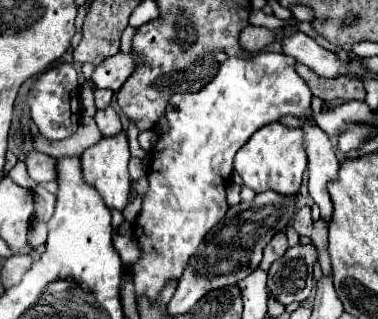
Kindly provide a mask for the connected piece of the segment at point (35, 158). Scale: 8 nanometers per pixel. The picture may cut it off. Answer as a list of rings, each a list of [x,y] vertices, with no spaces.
[[[30,152],[26,158],[26,166],[28,166],[28,174],[32,180],[40,182],[50,182],[58,178],[58,160],[42,154],[42,152]]]

